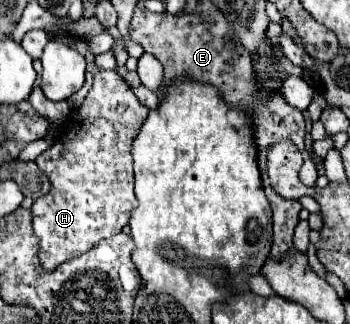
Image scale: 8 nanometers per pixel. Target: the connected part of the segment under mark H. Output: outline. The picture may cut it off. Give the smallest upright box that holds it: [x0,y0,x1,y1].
[30,72,148,270]

